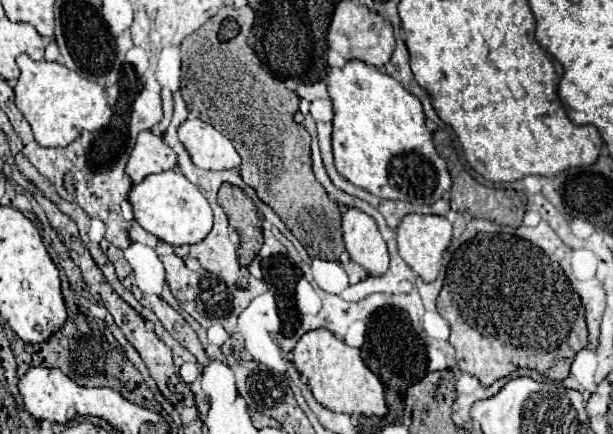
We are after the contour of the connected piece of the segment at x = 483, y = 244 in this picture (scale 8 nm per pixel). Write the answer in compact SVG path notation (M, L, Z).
M482 231L454 251L436 307L450 323L448 341L456 351L458 367L464 373L478 377L484 387L510 375L518 367L530 367L552 381L562 381L570 373L574 355L588 343L584 307L560 265L544 251L534 251L530 241L510 235L510 231Z

